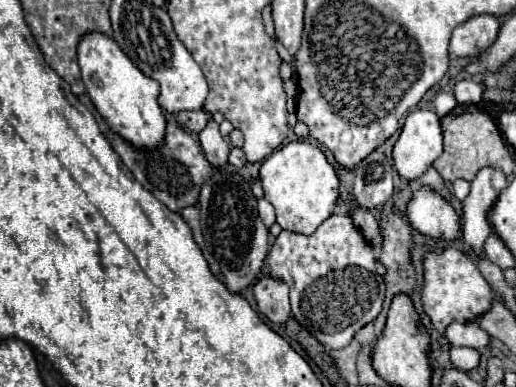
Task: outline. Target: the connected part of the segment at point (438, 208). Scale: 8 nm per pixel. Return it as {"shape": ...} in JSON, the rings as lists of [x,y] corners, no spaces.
{"shape":[[[418,189],[408,203],[410,225],[426,237],[454,241],[460,237],[460,217],[440,193]]]}

